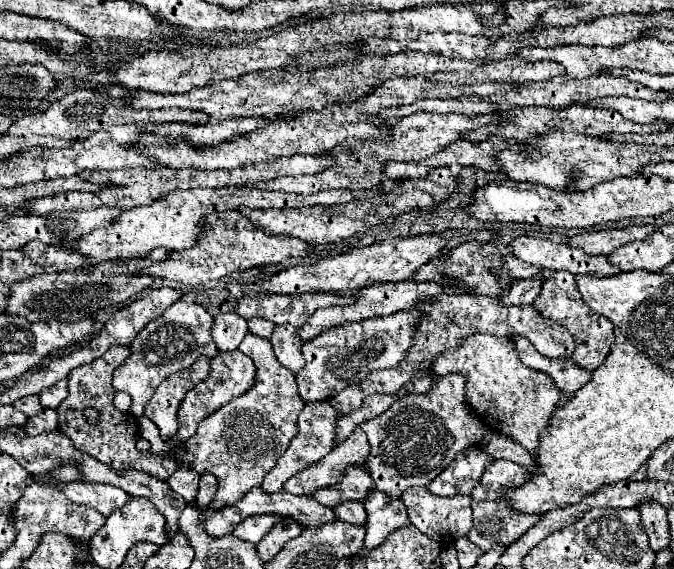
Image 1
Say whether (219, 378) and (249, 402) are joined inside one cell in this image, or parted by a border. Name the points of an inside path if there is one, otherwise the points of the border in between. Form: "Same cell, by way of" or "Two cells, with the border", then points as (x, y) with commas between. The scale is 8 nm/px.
Two cells, with the border (205, 418), (212, 416), (219, 408), (236, 399), (236, 397), (242, 396), (255, 385), (256, 364), (253, 364), (253, 360), (245, 356), (239, 349)

